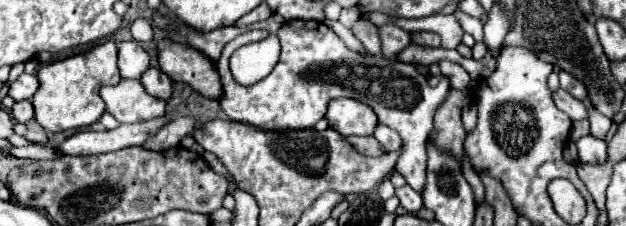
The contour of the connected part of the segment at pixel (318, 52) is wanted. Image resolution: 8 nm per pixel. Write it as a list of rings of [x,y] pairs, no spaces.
[[[286,21],[284,29],[280,29],[280,33],[278,33],[278,39],[280,39],[280,45],[282,45],[278,65],[274,67],[274,71],[264,81],[258,81],[250,87],[244,87],[244,85],[236,83],[236,79],[232,77],[232,73],[228,69],[228,59],[234,53],[234,49],[238,49],[246,43],[252,43],[252,41],[260,41],[260,39],[264,39],[264,37],[260,37],[258,31],[244,33],[244,35],[236,37],[234,41],[230,41],[224,47],[224,53],[220,55],[220,59],[216,61],[216,67],[218,67],[218,73],[220,73],[220,83],[222,83],[220,107],[232,121],[248,123],[248,125],[254,125],[258,129],[312,129],[324,117],[330,99],[334,99],[334,97],[358,99],[358,101],[370,105],[376,111],[380,123],[384,123],[384,125],[388,125],[388,127],[392,127],[394,131],[400,133],[402,143],[404,143],[404,153],[396,163],[396,171],[406,179],[406,183],[412,189],[416,189],[418,193],[424,191],[424,185],[426,185],[426,141],[428,141],[428,135],[432,131],[434,113],[436,113],[438,105],[442,103],[442,99],[446,97],[446,93],[450,89],[450,81],[446,77],[442,77],[442,81],[436,87],[430,87],[426,83],[426,77],[420,75],[420,71],[414,65],[400,63],[400,61],[388,61],[384,57],[354,53],[324,23],[318,23],[318,21]]]

